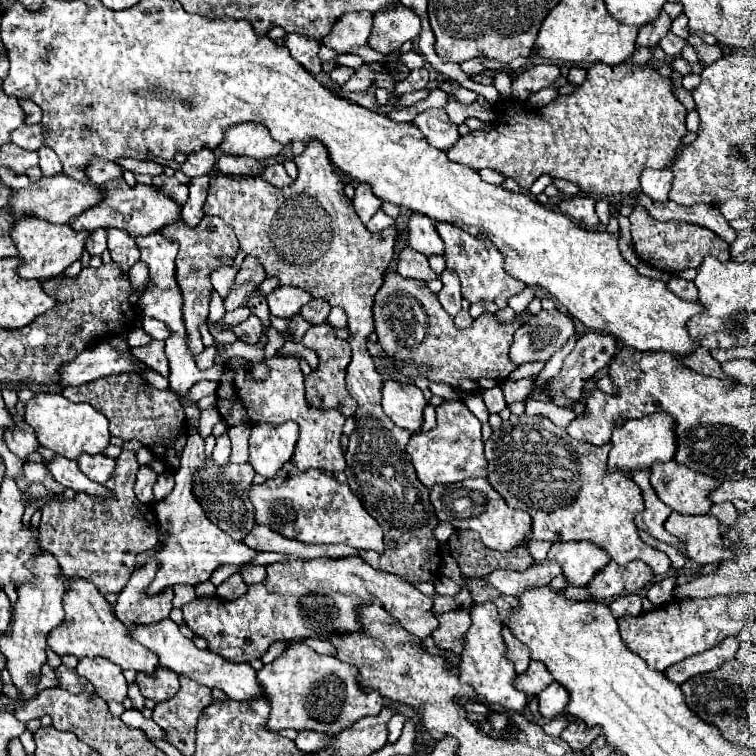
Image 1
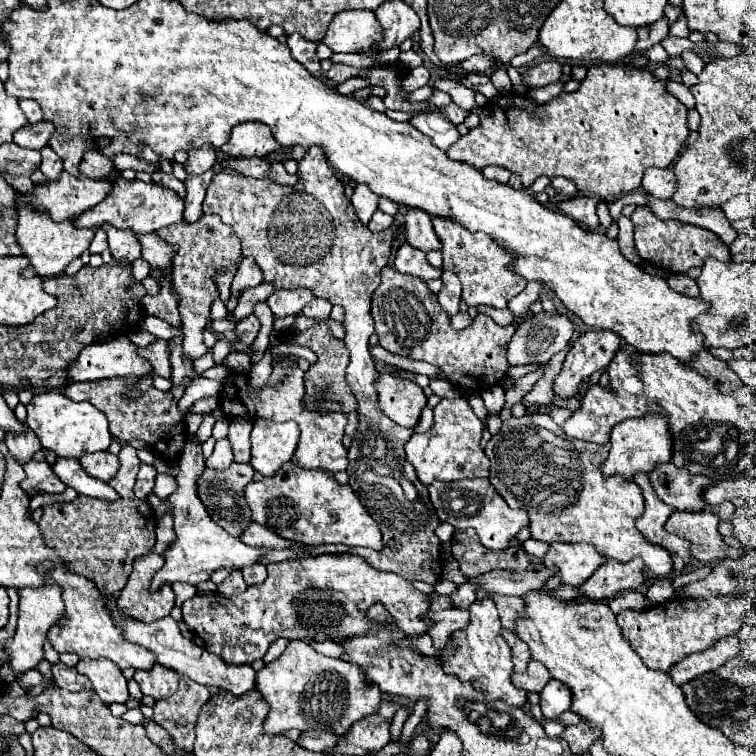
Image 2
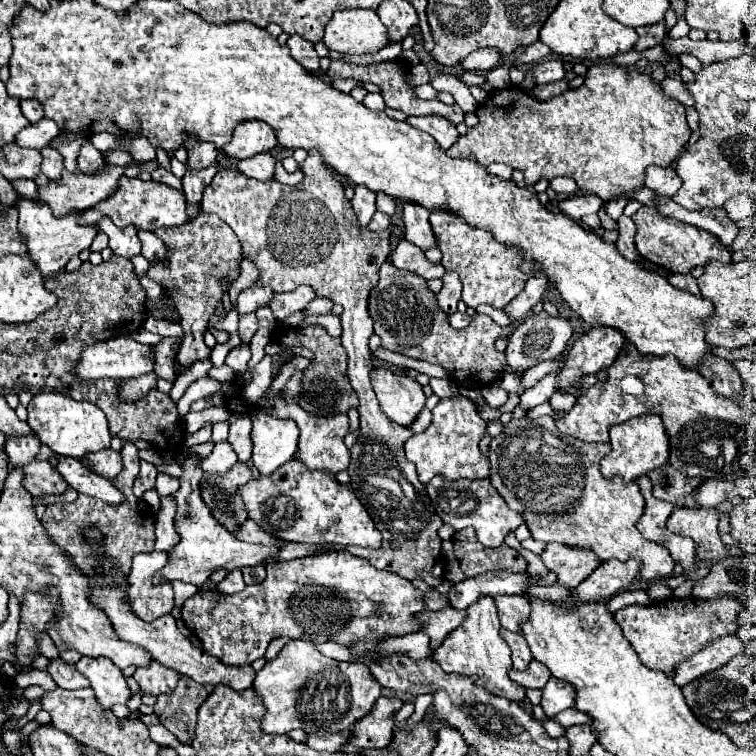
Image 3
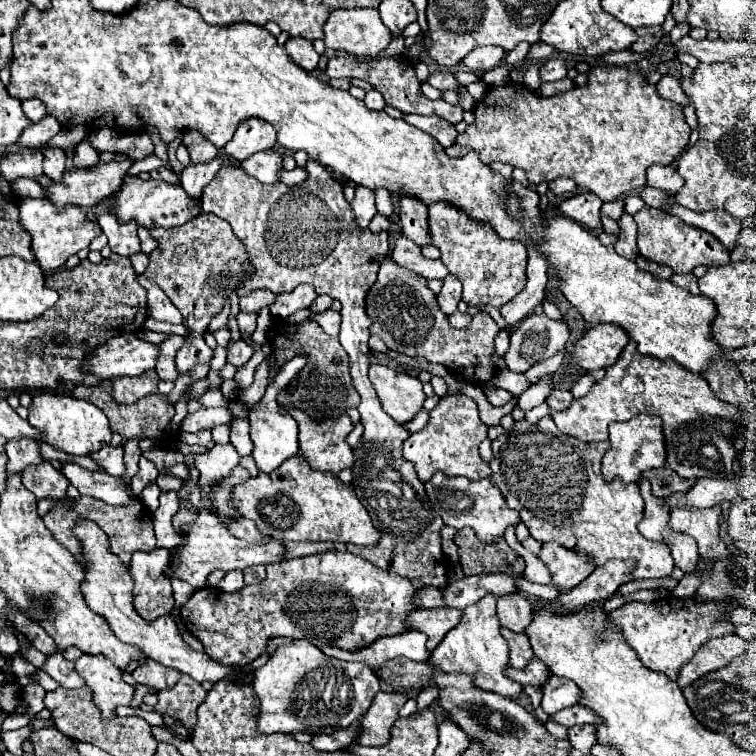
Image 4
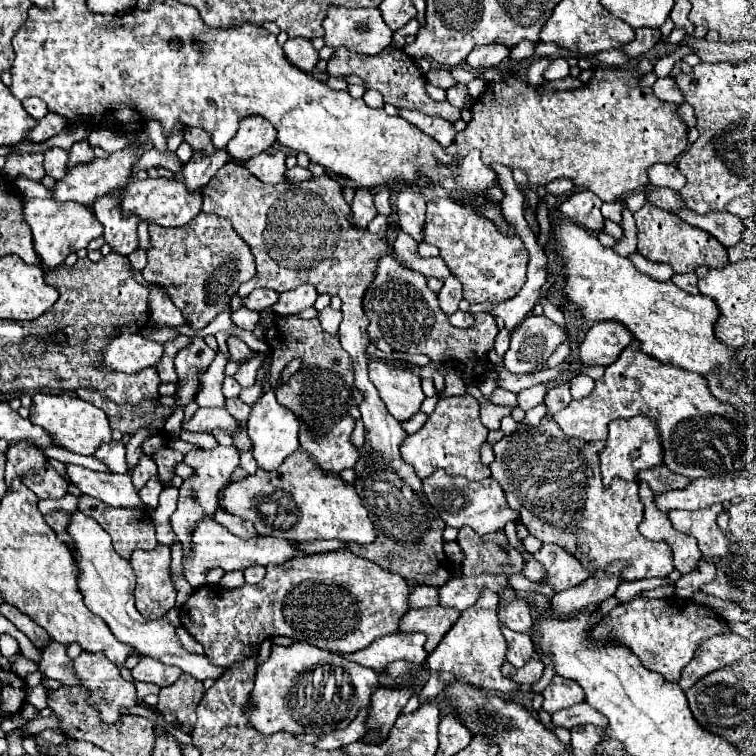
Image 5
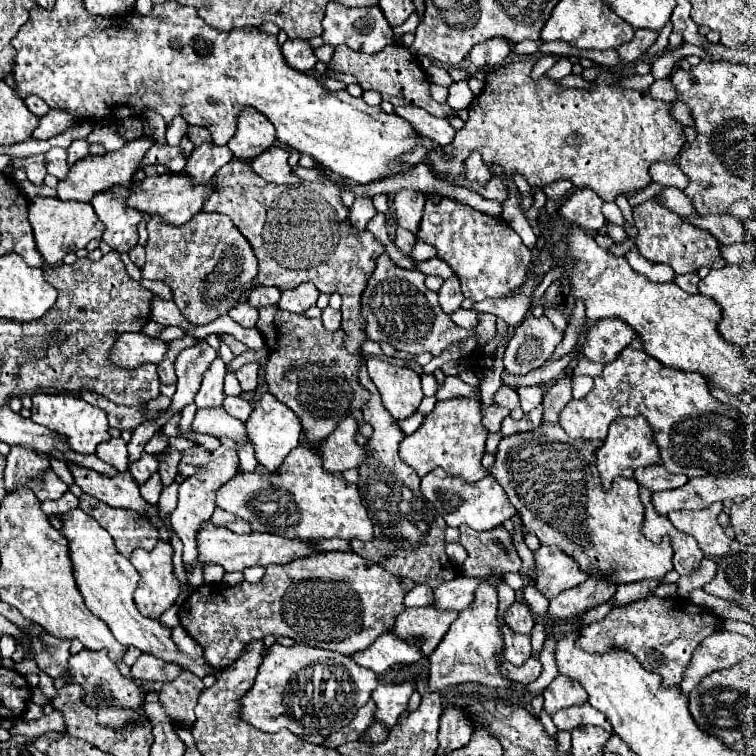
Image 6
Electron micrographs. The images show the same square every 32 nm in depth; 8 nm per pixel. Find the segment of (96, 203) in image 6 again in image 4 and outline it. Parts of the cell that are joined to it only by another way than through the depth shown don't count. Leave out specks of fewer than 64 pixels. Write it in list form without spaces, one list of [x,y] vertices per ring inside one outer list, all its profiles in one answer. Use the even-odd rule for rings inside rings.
[[[100,208],[98,224],[102,226],[102,232],[108,236],[108,246],[112,248],[112,252],[122,256],[140,252],[140,240],[136,236],[138,224],[120,224],[116,216],[112,216],[112,212],[104,212],[104,208]]]

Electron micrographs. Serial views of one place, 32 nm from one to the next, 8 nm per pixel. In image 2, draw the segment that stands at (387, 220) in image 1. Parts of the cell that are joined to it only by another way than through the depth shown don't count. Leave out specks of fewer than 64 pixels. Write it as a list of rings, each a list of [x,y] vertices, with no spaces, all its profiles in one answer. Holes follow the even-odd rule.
[[[377,210],[374,214],[374,220],[370,220],[368,228],[370,230],[384,230],[393,224],[394,218],[381,210]]]

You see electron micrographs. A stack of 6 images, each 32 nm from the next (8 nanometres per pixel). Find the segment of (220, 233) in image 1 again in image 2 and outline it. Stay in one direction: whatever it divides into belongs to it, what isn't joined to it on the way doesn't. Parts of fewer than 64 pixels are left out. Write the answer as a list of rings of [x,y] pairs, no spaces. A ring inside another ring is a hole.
[[[202,214],[196,224],[182,222],[182,224],[174,224],[168,228],[160,228],[156,234],[162,240],[166,240],[168,244],[178,246],[178,250],[172,258],[172,266],[168,272],[150,270],[150,276],[154,280],[168,278],[172,282],[172,288],[178,294],[178,310],[180,310],[180,318],[182,318],[182,332],[184,332],[182,352],[184,352],[186,360],[196,360],[208,352],[208,348],[204,346],[204,340],[202,340],[202,332],[210,320],[210,308],[212,308],[214,300],[220,296],[214,276],[236,266],[236,262],[242,254],[240,240],[232,232],[232,228],[228,228],[220,220],[220,216],[212,216],[212,214]]]

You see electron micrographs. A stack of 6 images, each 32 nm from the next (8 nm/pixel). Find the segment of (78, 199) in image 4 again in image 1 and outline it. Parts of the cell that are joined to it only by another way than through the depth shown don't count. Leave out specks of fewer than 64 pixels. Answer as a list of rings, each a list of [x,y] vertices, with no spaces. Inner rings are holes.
[[[58,174],[54,178],[42,178],[40,182],[34,182],[24,190],[14,190],[10,198],[10,210],[16,218],[20,218],[22,214],[32,214],[44,220],[52,220],[54,224],[64,224],[80,216],[80,212],[92,208],[92,204],[98,204],[100,196],[102,196],[102,186],[92,182],[72,180],[70,176]]]

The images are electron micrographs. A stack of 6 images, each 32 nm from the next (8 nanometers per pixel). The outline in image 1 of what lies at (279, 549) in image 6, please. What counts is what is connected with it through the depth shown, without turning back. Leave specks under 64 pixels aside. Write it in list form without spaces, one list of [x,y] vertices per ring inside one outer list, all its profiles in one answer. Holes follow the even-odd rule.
[[[188,430],[188,442],[184,446],[182,458],[180,458],[180,470],[174,474],[176,486],[164,498],[162,502],[156,504],[156,518],[162,526],[162,530],[170,532],[170,536],[164,540],[164,546],[160,552],[156,552],[160,568],[154,576],[154,582],[146,588],[146,594],[158,594],[164,588],[172,588],[174,584],[190,584],[196,586],[200,582],[206,582],[210,574],[220,568],[220,566],[246,566],[256,558],[256,550],[248,548],[246,544],[236,544],[226,532],[220,532],[216,524],[212,524],[196,500],[192,492],[192,480],[194,474],[204,466],[206,456],[204,456],[204,440],[198,436],[198,430]]]

